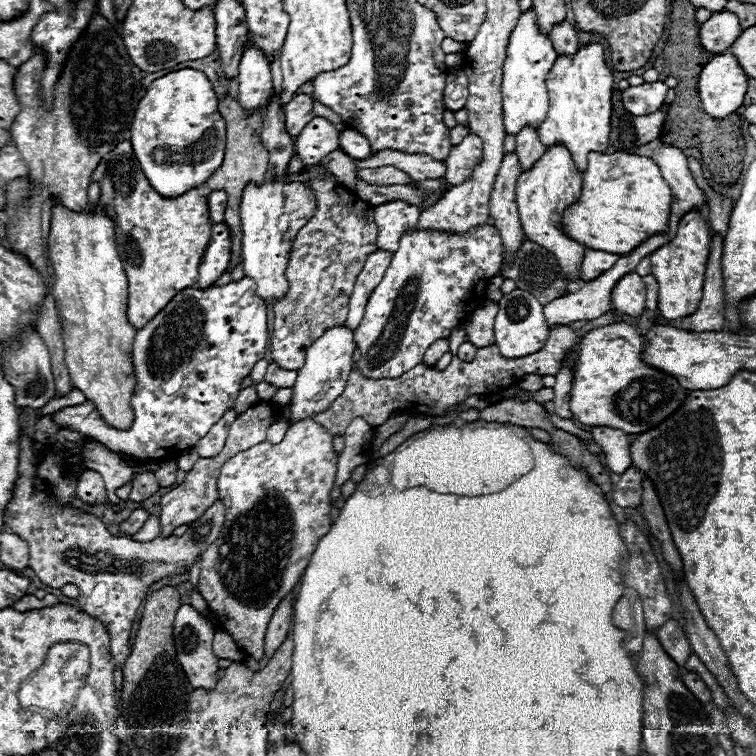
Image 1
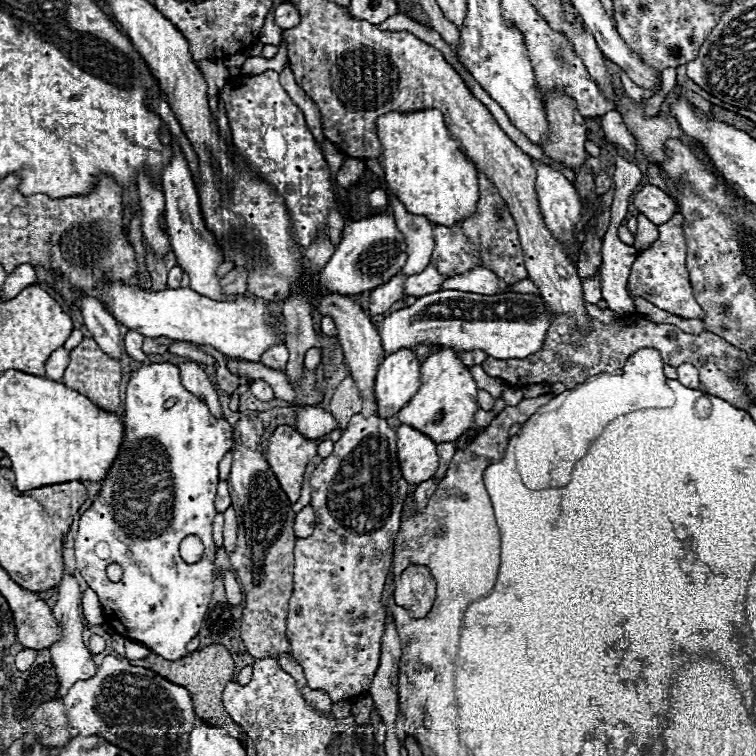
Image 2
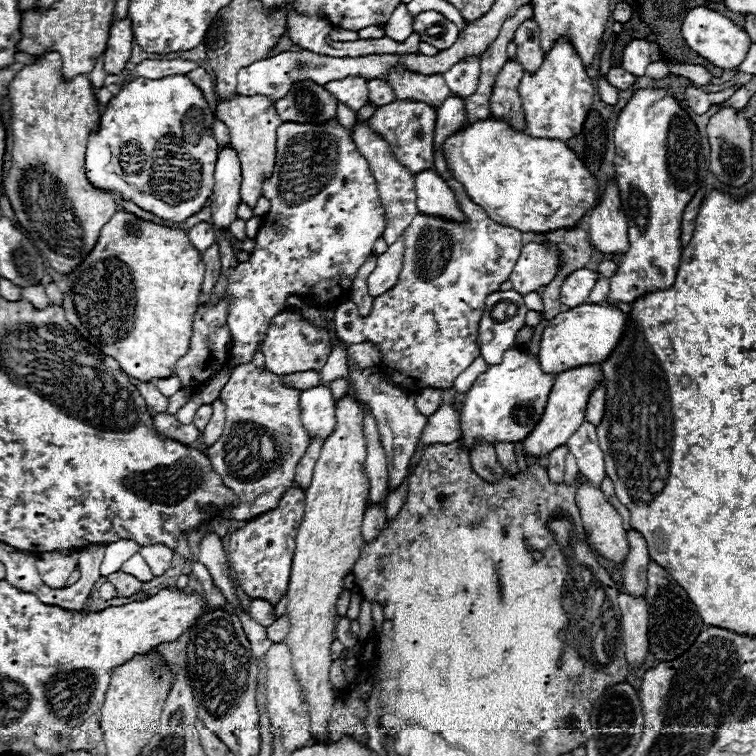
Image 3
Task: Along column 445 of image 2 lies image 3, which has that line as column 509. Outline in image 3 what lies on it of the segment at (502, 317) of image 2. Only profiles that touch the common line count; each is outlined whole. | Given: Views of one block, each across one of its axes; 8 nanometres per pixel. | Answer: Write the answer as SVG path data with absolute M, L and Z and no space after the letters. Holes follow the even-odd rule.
M514 290L494 292L486 298L484 316L478 324L478 348L480 348L480 356L484 358L484 362L488 362L488 366L498 364L502 360L502 354L516 344L516 332L524 326L526 312L528 312L528 308L522 300L522 294L518 294ZM498 302L514 304L516 314L504 322L494 320L492 310Z

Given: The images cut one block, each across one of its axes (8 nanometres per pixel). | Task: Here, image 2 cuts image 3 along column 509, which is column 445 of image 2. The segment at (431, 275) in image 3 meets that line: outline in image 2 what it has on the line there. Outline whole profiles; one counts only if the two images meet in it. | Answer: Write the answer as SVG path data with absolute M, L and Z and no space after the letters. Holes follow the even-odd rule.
M458 222L454 226L438 224L434 228L434 240L436 240L436 246L434 246L430 264L434 264L442 276L450 278L450 276L466 274L482 266L476 246L464 236Z

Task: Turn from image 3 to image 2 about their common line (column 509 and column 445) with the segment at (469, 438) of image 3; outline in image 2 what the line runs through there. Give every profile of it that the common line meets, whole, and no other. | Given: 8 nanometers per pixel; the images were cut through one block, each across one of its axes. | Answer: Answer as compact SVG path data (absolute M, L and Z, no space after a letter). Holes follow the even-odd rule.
M440 350L422 362L420 388L412 396L412 400L398 412L398 420L402 424L420 430L436 444L452 442L470 428L472 418L478 410L476 394L478 394L478 386L472 380L468 368L462 366L458 354L452 350Z

